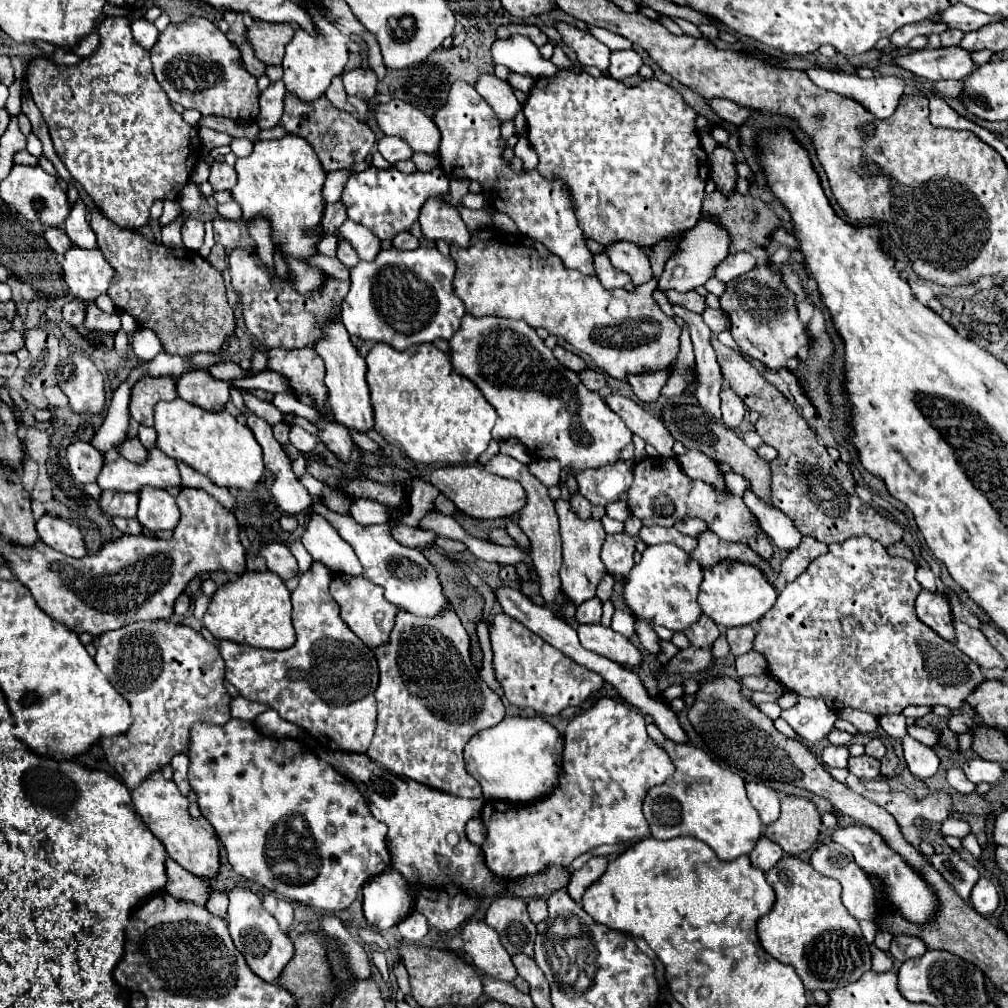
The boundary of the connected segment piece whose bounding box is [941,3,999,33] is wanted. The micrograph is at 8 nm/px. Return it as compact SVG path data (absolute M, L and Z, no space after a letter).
M957 3L957 5L951 5L951 9L945 9L941 13L941 23L949 25L951 29L961 29L961 31L975 31L991 21L999 21L999 17L993 17L993 15L987 15L987 13L981 13L981 11L975 11L963 3Z

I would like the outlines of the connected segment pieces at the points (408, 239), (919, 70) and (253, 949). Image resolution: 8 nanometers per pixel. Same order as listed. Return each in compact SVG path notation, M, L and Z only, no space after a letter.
M399 233L395 239L393 239L393 245L397 247L397 249L415 249L415 247L419 247L419 239L417 237L413 237L411 233Z
M961 47L911 51L907 55L893 57L891 63L927 81L965 79L973 71L973 61L969 57L969 51Z
M233 887L229 893L229 933L233 937L235 947L245 957L247 965L265 981L273 983L279 979L281 971L293 957L293 943L287 933L279 929L279 923L267 909L263 909L263 895L247 889L247 887Z

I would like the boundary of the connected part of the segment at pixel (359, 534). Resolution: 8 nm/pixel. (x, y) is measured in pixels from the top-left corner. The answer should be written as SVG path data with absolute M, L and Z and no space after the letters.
M321 503L313 507L315 513L323 515L335 529L337 533L351 543L355 549L361 565L363 565L363 577L381 585L385 589L385 599L397 605L403 611L415 613L419 617L439 617L443 611L447 611L449 603L443 593L443 585L435 573L435 567L425 559L425 555L419 549L407 549L393 541L389 533L389 525L359 525L351 515L339 515L333 511L327 511Z

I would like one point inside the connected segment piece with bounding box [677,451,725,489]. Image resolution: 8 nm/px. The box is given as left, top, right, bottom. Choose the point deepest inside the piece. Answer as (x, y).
(697, 465)

